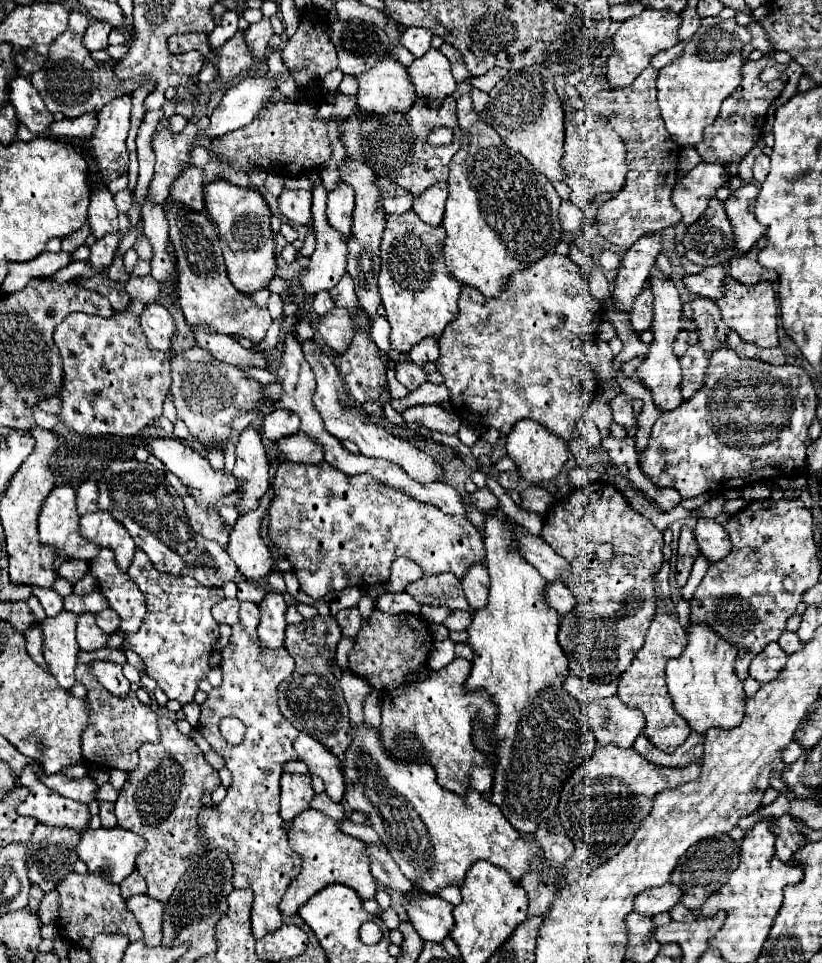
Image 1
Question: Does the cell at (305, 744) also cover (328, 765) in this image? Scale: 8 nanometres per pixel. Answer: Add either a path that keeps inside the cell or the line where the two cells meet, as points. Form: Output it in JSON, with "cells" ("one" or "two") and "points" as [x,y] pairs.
{"cells":"one","points":[[308,743]]}

